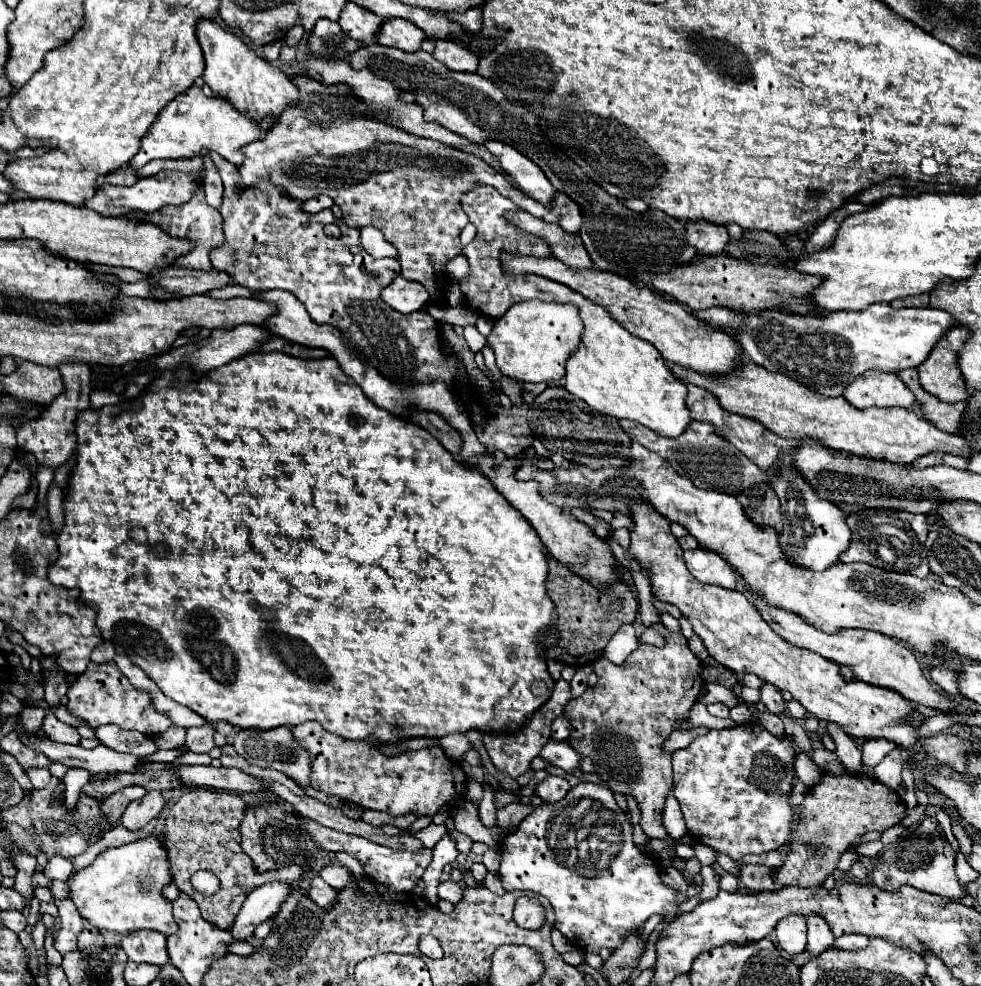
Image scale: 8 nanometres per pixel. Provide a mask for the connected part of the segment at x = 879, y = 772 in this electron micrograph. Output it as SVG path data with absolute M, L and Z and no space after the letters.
M893 749L891 753L887 753L881 759L881 763L873 769L873 773L875 773L877 781L881 781L889 789L897 791L899 787L903 787L903 779L901 779L903 763L905 763L905 749Z

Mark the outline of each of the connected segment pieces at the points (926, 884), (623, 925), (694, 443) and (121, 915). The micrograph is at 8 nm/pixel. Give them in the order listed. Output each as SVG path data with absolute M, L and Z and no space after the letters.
M925 817L917 825L917 829L909 831L895 845L883 849L871 871L871 883L883 891L899 891L901 885L911 885L915 889L939 895L945 901L959 901L965 895L965 889L957 883L955 853L943 835L943 829L935 817Z
M579 783L557 803L539 805L517 829L501 839L499 879L505 891L533 891L543 895L555 909L555 927L585 953L599 953L603 947L615 949L633 927L641 927L655 913L675 913L679 909L677 891L659 881L659 867L653 857L641 853L633 843L633 825L615 803L607 787Z
M691 421L689 427L683 431L683 435L675 437L675 439L667 439L661 435L655 435L651 429L641 427L641 425L633 425L631 429L625 429L633 439L641 441L641 445L645 445L649 451L655 451L659 455L663 455L665 461L671 463L671 467L691 479L691 483L699 489L713 489L713 491L723 491L723 493L739 493L755 483L769 483L775 477L775 471L761 471L759 467L755 467L755 463L751 463L739 449L735 449L727 439L717 437L713 433L713 425L711 423L699 423L699 421Z
M145 837L123 847L103 851L89 867L69 877L71 901L77 905L83 919L97 929L117 933L133 933L139 929L173 935L177 923L171 915L171 901L161 895L161 889L171 883L167 851L159 837Z

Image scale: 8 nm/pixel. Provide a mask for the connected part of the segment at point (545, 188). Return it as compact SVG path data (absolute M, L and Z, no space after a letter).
M487 141L485 147L499 157L505 173L527 193L531 195L531 199L535 197L535 201L543 203L545 207L551 207L551 197L555 197L555 189L549 183L549 179L543 175L543 171L525 155L521 155L519 151L515 151L513 147L509 147L507 143L501 141Z

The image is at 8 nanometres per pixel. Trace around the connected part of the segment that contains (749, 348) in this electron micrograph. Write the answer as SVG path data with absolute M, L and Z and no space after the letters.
M875 303L865 311L807 317L783 315L783 311L743 315L723 307L691 311L707 325L731 325L735 329L745 325L745 329L739 331L739 343L753 363L767 371L783 373L829 397L839 397L845 387L867 369L897 373L907 367L919 367L945 331L957 327L953 315L943 309L891 309L889 303Z

